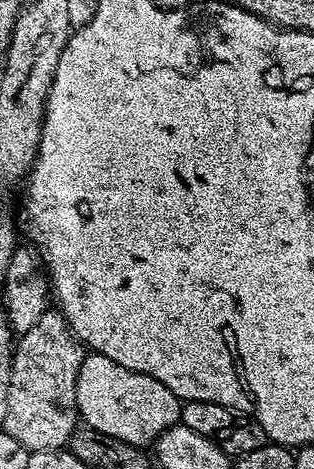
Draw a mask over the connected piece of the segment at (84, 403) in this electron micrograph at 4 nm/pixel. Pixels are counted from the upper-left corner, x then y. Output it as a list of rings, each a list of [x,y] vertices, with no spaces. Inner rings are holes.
[[[89,352],[78,371],[76,407],[83,424],[131,445],[151,446],[160,434],[179,422],[181,404],[170,387],[158,383],[158,379],[130,371],[101,353]]]

